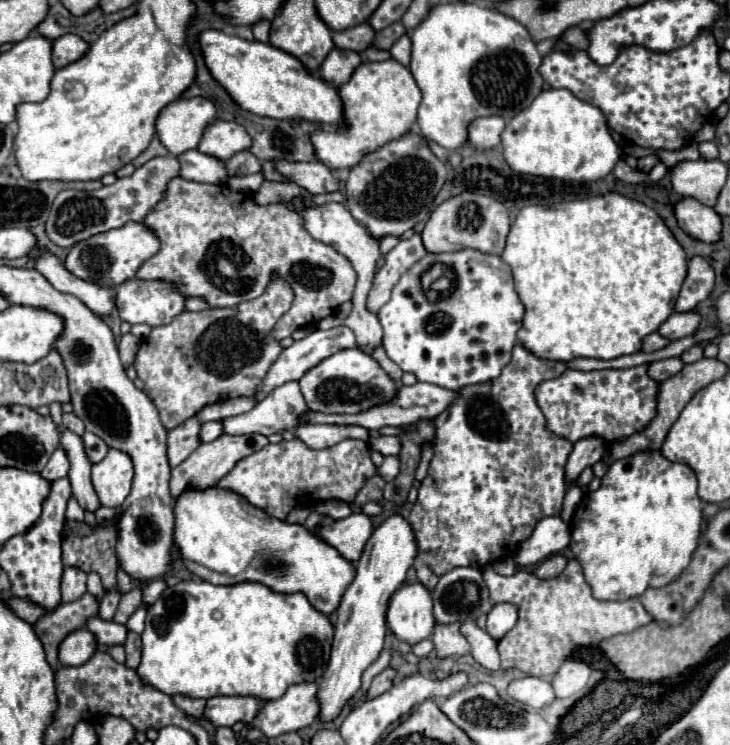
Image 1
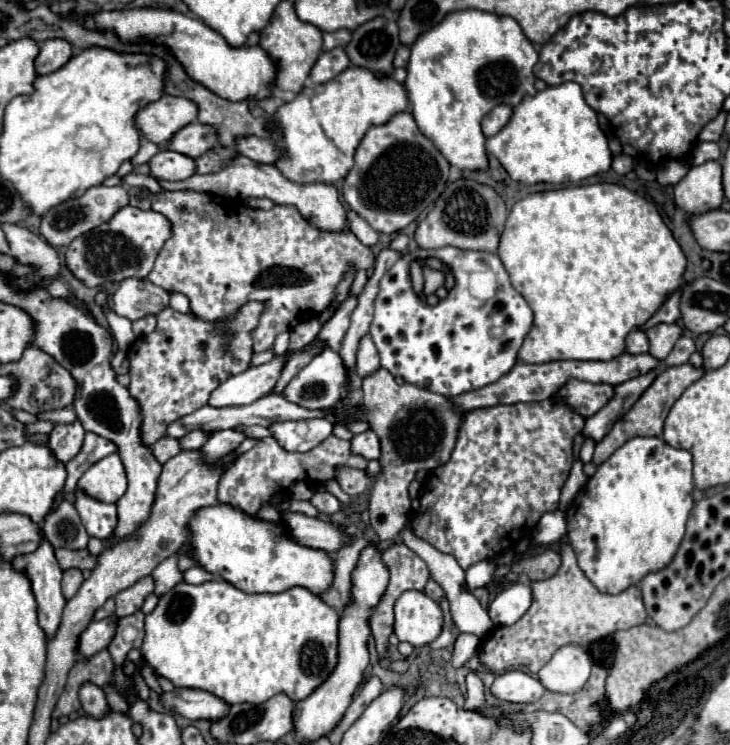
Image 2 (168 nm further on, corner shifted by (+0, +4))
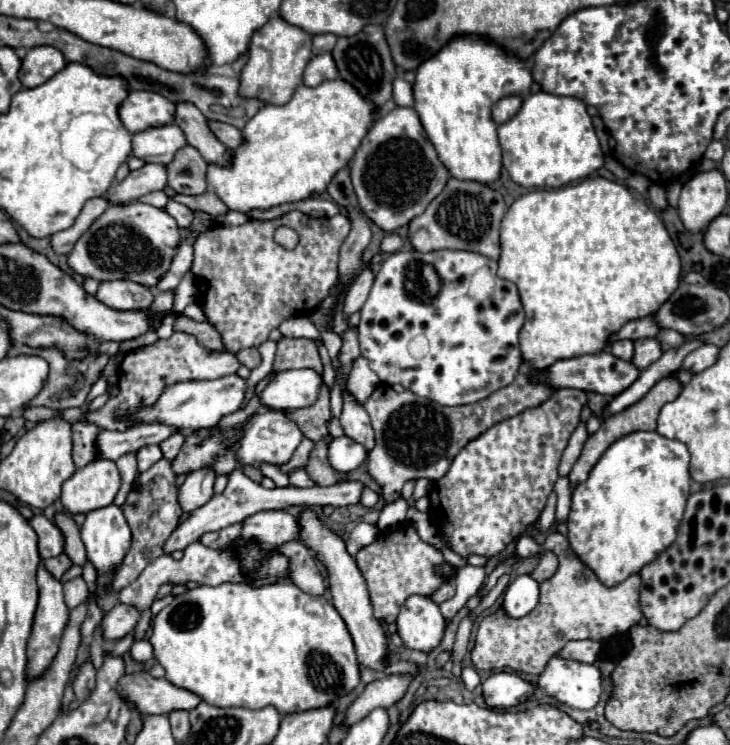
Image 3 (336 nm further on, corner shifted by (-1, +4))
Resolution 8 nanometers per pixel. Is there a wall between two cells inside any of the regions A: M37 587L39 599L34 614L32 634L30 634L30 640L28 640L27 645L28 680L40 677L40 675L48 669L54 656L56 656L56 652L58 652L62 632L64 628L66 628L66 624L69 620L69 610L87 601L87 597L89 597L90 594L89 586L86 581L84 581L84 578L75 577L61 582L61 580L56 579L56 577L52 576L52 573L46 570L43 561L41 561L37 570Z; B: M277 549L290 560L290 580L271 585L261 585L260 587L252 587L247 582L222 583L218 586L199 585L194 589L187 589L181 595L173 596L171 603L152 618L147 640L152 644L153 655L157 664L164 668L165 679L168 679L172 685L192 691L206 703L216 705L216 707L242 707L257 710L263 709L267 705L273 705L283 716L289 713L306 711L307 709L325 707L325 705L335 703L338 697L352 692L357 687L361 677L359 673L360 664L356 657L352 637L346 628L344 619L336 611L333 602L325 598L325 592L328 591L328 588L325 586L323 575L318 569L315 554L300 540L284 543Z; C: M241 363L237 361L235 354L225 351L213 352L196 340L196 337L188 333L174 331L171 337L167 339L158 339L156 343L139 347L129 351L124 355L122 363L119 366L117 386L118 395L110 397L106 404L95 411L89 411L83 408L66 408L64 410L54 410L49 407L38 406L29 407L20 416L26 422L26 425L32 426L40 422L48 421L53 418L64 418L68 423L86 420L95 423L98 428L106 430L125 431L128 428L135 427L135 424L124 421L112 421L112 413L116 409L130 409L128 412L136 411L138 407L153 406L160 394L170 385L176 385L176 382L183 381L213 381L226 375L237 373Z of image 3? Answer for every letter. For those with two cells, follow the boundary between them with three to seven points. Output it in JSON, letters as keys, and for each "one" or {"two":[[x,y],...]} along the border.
{"A":{"two":[[63,582],[62,594],[65,604],[69,609]]},"B":{"two":[[290,580],[310,594],[324,596]]},"C":"one"}

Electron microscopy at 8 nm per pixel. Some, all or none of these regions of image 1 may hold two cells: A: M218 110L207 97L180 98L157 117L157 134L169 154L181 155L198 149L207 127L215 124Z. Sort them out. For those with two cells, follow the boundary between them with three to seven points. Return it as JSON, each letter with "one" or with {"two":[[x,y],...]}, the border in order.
{"A":"one"}

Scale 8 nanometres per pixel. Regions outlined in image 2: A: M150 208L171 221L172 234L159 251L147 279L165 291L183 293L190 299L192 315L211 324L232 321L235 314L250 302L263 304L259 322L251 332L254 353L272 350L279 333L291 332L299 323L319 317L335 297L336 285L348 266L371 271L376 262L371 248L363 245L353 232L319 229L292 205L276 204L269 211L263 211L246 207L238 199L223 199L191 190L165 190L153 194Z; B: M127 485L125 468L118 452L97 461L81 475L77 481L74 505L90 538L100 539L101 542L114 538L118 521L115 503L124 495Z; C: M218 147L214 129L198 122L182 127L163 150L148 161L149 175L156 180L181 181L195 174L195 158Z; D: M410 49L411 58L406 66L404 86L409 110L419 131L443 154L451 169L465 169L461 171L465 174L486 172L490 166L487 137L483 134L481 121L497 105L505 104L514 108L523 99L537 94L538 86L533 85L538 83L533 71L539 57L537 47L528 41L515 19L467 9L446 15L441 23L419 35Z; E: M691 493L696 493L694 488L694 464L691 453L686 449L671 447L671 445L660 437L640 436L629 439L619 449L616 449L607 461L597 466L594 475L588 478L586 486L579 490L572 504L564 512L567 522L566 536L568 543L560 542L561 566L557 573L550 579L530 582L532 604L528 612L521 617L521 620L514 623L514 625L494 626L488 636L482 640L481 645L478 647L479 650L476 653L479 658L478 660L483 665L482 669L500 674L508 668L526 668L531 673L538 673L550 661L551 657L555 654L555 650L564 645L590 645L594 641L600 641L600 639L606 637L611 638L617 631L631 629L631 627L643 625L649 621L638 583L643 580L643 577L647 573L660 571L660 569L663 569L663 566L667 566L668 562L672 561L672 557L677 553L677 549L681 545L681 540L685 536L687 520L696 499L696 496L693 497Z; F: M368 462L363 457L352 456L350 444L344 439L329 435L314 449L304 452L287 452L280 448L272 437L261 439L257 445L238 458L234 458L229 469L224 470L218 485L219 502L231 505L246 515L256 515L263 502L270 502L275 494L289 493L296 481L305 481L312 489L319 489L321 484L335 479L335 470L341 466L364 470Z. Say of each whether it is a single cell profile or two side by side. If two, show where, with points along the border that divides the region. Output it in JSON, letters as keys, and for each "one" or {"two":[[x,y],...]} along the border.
{"A":"one","B":{"two":[[76,490],[82,490],[98,500],[114,504]]},"C":{"two":[[164,148],[180,152],[194,159]]},"D":"one","E":{"two":[[568,543],[575,555],[580,570],[599,591],[616,594],[632,584],[637,586]]},"F":"one"}

